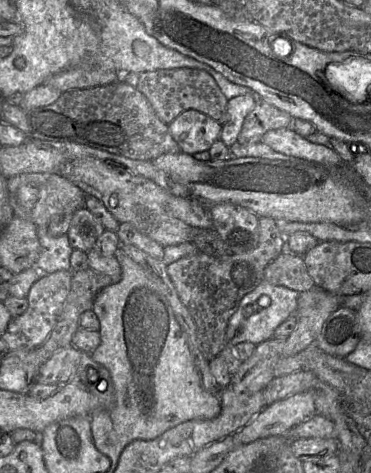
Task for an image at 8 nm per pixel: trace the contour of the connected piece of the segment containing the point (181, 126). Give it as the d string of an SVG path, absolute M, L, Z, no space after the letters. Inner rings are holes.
M197 110L184 111L168 128L180 151L190 155L208 151L222 131L222 125Z

